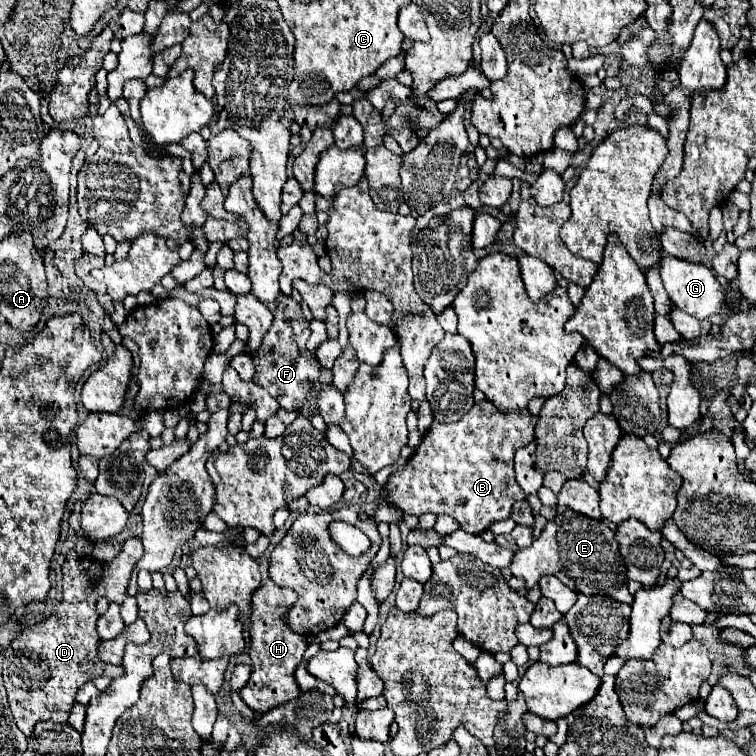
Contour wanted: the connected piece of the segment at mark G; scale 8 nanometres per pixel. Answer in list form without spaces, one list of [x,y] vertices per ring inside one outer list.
[[[663,256],[659,270],[661,270],[665,290],[667,290],[675,308],[679,308],[679,310],[683,310],[699,320],[705,320],[705,318],[719,312],[723,298],[725,298],[723,288],[719,286],[717,278],[713,276],[713,272],[705,264],[691,264],[691,262],[673,258],[673,256]]]

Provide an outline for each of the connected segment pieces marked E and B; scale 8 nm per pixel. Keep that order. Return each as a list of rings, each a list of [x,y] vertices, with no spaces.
[[[565,510],[563,514],[557,514],[555,520],[549,520],[541,536],[529,548],[515,554],[511,572],[513,576],[523,578],[527,582],[527,588],[533,588],[543,574],[563,572],[567,578],[575,582],[575,590],[579,594],[585,596],[599,594],[609,596],[617,602],[633,604],[633,596],[627,590],[625,562],[619,554],[613,530],[607,524],[573,510]]]
[[[477,402],[459,422],[455,424],[439,424],[433,422],[429,432],[425,434],[421,446],[417,448],[415,456],[407,460],[401,470],[395,470],[385,486],[385,498],[391,506],[401,508],[403,512],[421,516],[425,512],[433,514],[447,514],[459,522],[465,532],[481,534],[491,526],[491,522],[507,520],[511,514],[511,506],[517,500],[525,498],[525,492],[519,488],[513,472],[513,456],[519,448],[529,444],[535,438],[537,416],[531,416],[529,410],[517,412],[497,412],[497,408],[489,402]]]

